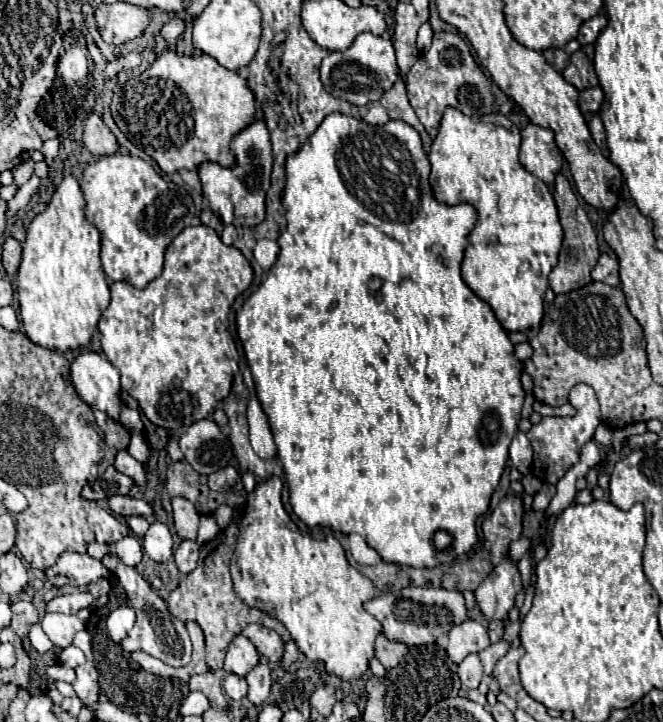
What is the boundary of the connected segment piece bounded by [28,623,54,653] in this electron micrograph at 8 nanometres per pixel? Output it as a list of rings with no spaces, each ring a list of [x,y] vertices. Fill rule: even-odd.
[[[36,623],[36,625],[32,627],[32,631],[30,631],[28,639],[30,639],[32,647],[34,647],[38,653],[46,653],[46,651],[50,651],[50,649],[54,647],[54,645],[52,645],[52,641],[50,641],[50,639],[46,637],[46,633],[42,631],[40,623]]]

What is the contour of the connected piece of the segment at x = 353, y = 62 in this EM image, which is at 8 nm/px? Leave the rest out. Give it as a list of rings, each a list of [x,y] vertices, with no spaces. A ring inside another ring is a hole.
[[[360,33],[352,47],[346,51],[328,53],[320,65],[320,81],[324,91],[332,97],[344,99],[356,107],[364,107],[372,101],[378,101],[384,91],[388,91],[398,79],[396,55],[392,41],[388,37],[378,37],[372,33]]]

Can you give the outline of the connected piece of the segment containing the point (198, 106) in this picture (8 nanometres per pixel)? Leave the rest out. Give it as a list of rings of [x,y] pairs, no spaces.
[[[164,51],[154,63],[140,75],[130,77],[112,99],[112,117],[120,131],[140,149],[144,149],[164,173],[176,173],[180,169],[198,169],[204,161],[214,161],[222,167],[234,167],[236,159],[230,151],[230,141],[256,119],[254,91],[248,87],[240,73],[224,69],[214,57],[178,55],[176,51]]]

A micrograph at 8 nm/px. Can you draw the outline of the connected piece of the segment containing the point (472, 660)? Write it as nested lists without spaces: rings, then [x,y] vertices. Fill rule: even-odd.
[[[468,655],[460,665],[458,665],[458,677],[462,681],[463,687],[459,696],[467,697],[466,692],[470,689],[476,689],[482,679],[482,663],[478,655]]]

